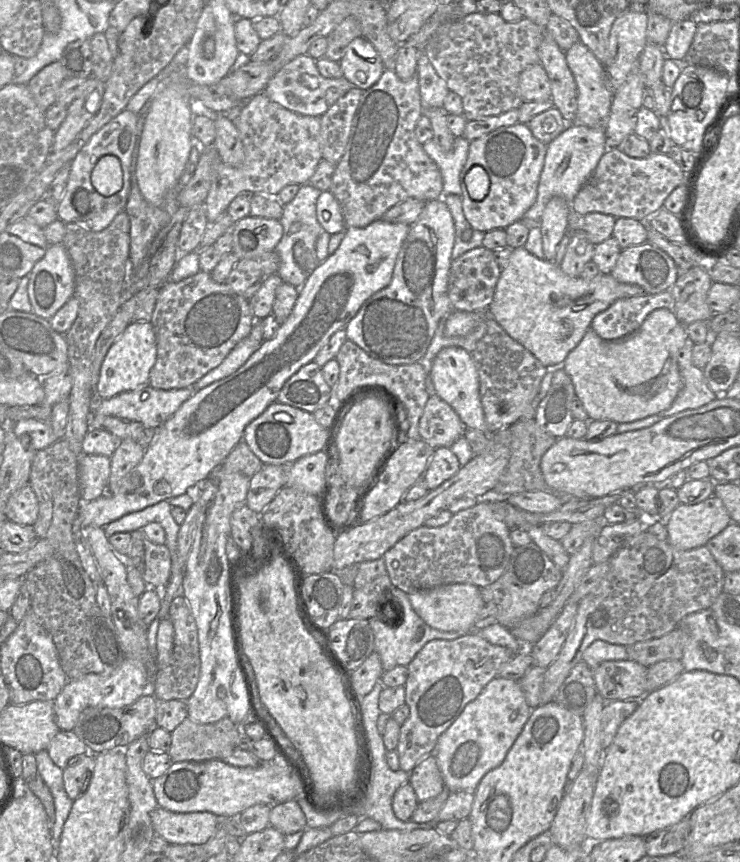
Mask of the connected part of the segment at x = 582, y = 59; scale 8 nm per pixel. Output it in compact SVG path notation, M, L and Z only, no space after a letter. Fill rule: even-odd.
M581 41L574 43L565 51L565 55L578 89L576 122L591 128L604 128L613 97L613 91L607 86L607 73L604 65Z

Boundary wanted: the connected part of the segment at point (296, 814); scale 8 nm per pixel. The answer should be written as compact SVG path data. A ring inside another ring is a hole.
M297 800L270 805L269 824L287 835L306 829L306 817Z

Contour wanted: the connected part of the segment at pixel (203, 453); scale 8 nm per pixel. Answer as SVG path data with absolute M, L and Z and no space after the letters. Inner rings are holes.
M382 219L363 228L346 228L345 236L337 250L321 262L299 288L293 310L289 317L280 323L276 335L270 340L264 340L234 373L205 388L195 390L193 395L156 429L141 462L117 483L116 491L105 492L95 500L81 503L72 524L72 533L83 532L83 529L88 526L104 528L128 513L140 511L186 492L192 492L197 485L202 484L231 450L242 441L245 427L277 400L286 381L302 366L314 360L330 337L348 324L368 298L389 285L397 255L409 228L407 224L389 223Z

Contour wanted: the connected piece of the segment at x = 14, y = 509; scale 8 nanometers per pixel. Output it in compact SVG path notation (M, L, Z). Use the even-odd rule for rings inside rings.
M29 483L11 495L5 508L7 519L20 525L32 526L37 520L38 512L37 496Z

